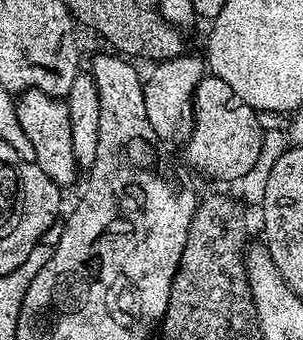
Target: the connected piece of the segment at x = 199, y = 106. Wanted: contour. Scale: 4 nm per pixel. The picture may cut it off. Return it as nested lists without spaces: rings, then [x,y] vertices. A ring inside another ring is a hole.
[[[207,74],[200,81],[200,85],[194,91],[194,118],[192,120],[192,132],[194,136],[190,139],[190,157],[204,171],[207,171],[214,179],[223,179],[230,183],[240,181],[245,174],[256,164],[257,158],[262,151],[263,134],[257,121],[257,111],[249,107],[244,100],[232,93],[232,88],[220,77]]]

